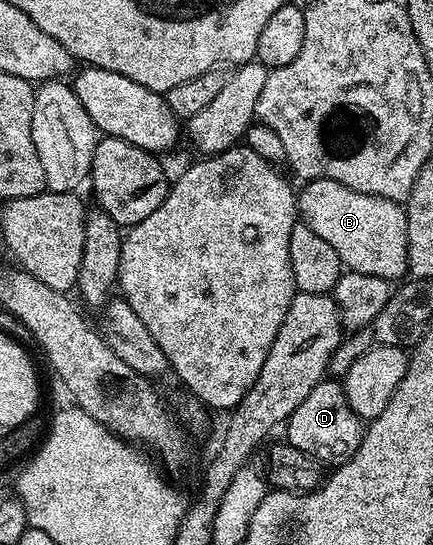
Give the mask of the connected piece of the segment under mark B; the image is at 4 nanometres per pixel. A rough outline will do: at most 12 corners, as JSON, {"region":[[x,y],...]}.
{"region":[[326,178],[297,194],[300,221],[346,271],[409,274],[402,203]]}

